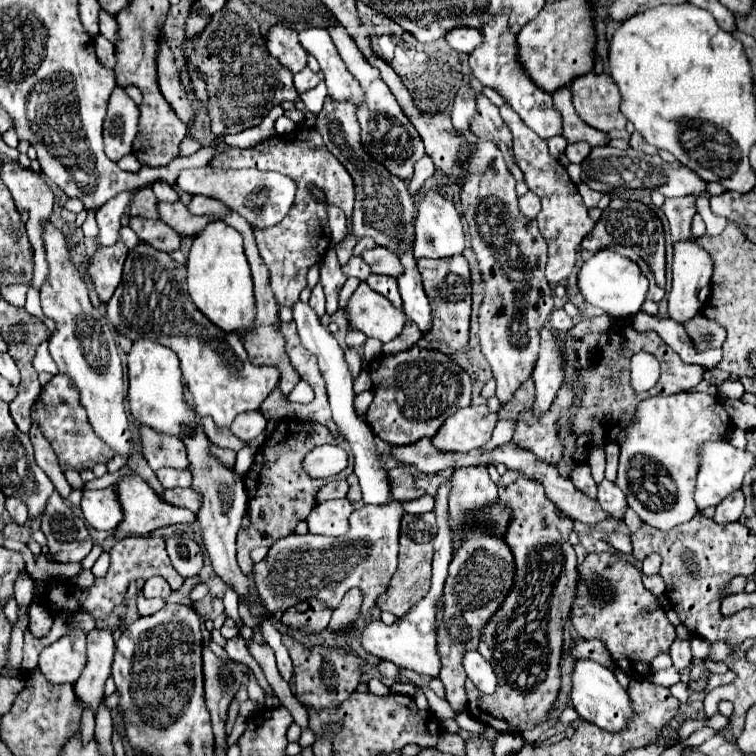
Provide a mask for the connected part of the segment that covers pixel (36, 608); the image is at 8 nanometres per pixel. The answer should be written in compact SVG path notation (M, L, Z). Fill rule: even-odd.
M35 601L29 609L29 629L31 629L31 633L35 637L45 637L51 631L51 625L53 625L51 613L43 607L43 603Z

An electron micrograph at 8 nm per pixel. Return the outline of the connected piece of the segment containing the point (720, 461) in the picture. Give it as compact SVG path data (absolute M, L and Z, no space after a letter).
M705 441L699 447L699 473L695 487L695 503L699 509L719 505L727 495L737 491L743 483L743 475L755 465L755 457L749 451L731 447L727 441Z

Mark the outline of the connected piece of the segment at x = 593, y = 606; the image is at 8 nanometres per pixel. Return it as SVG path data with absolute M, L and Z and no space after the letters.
M591 553L577 567L581 575L577 599L571 609L571 625L583 639L601 639L611 653L611 659L629 675L629 663L635 667L645 667L659 653L669 653L671 643L675 641L675 627L669 623L663 607L657 605L657 597L645 589L641 581L641 571L627 563L625 559L613 553Z

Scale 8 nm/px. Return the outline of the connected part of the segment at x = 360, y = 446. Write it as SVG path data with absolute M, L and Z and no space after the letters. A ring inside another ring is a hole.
M297 301L293 305L293 321L297 323L297 331L299 331L303 347L317 357L319 371L323 373L323 379L325 379L325 389L327 389L327 395L329 395L329 403L331 403L331 411L333 411L333 421L337 425L337 431L345 437L345 441L349 441L351 451L355 455L355 475L359 477L359 485L361 485L361 491L363 491L363 501L371 503L371 505L385 505L385 503L389 503L391 497L389 497L387 471L385 471L383 461L379 459L379 453L375 449L375 433L355 413L353 377L351 377L351 371L347 367L343 349L339 347L335 337L321 325L321 321L315 315L315 311L307 303Z

